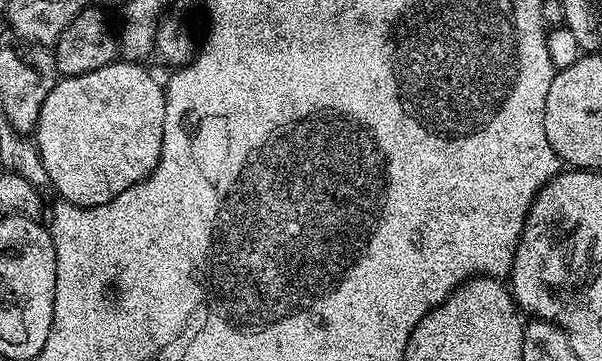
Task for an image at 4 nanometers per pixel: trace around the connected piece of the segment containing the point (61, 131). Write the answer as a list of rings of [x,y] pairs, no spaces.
[[[116,61],[101,69],[93,69],[93,73],[69,75],[60,78],[56,82],[55,88],[49,93],[49,97],[45,97],[39,114],[39,126],[33,132],[33,143],[39,152],[39,160],[43,163],[48,184],[52,188],[55,186],[56,193],[61,197],[60,200],[74,203],[77,207],[105,205],[116,199],[121,193],[125,193],[125,189],[137,186],[141,180],[147,178],[155,170],[163,148],[163,130],[165,129],[165,97],[163,93],[165,87],[162,82],[158,83],[143,66],[144,64],[139,61]]]

